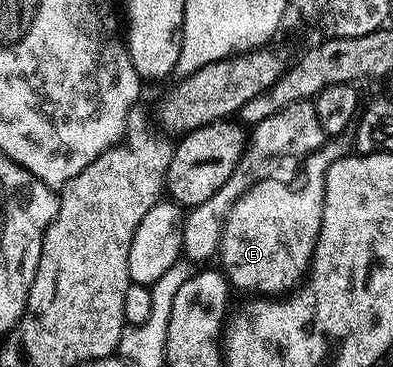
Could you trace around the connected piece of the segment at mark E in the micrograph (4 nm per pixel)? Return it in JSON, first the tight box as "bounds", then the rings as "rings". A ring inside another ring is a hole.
{"bounds":[216,136,352,296],"rings":[[[334,136],[325,142],[320,148],[316,148],[311,154],[305,155],[301,159],[300,165],[302,165],[302,171],[298,174],[298,179],[294,182],[294,190],[286,182],[277,182],[274,176],[267,176],[262,179],[261,182],[255,184],[252,188],[248,188],[248,192],[244,192],[228,212],[225,222],[222,224],[220,231],[220,237],[216,242],[216,254],[218,250],[218,258],[220,263],[220,269],[226,276],[227,282],[230,283],[231,287],[235,291],[238,290],[254,290],[255,292],[264,296],[282,296],[287,292],[295,289],[305,279],[306,271],[310,269],[310,261],[314,255],[314,249],[316,248],[316,240],[318,239],[318,233],[320,232],[320,224],[322,223],[322,209],[324,208],[324,184],[326,183],[326,177],[328,176],[328,168],[332,168],[332,164],[336,160],[346,157],[347,154],[351,153],[352,142],[349,137],[346,136]]]}

